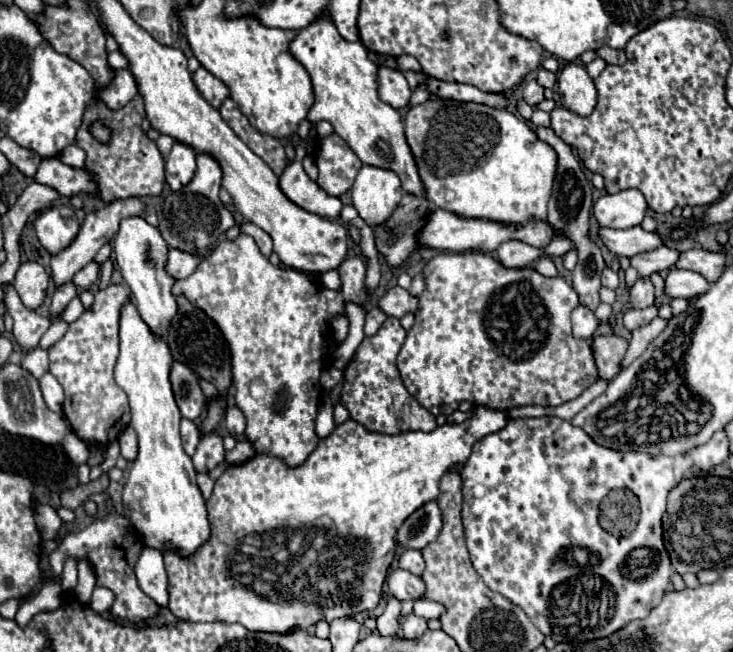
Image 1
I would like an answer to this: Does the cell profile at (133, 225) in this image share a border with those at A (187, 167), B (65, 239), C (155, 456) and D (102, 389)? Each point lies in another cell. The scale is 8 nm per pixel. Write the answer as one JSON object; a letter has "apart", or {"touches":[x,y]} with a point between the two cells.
{"A":"apart","B":"apart","C":{"touches":[144,320]},"D":{"touches":[130,290]}}

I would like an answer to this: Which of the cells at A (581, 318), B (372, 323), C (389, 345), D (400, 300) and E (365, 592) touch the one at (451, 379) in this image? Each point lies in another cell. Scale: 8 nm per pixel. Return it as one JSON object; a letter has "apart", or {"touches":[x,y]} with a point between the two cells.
{"A":{"touches":[571,327]},"B":"apart","C":{"touches":[403,383]},"D":{"touches":[417,305]},"E":{"touches":[490,409]}}

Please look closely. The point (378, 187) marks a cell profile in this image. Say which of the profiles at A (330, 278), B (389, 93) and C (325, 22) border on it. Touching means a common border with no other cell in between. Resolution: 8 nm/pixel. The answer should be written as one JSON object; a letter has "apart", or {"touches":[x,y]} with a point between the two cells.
{"A":"apart","B":"apart","C":{"touches":[392,171]}}

